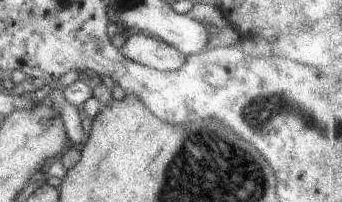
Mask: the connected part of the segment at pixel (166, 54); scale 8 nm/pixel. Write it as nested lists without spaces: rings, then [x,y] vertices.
[[[133,34],[126,39],[120,53],[130,61],[162,71],[177,70],[184,64],[186,57],[164,40],[155,40],[143,34]]]

